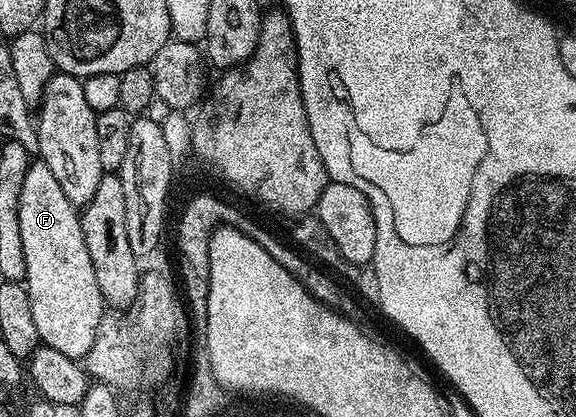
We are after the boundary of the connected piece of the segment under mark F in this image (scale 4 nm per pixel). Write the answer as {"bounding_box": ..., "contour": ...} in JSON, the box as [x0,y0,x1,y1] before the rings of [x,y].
{"bounding_box":[18,159,104,359],"contour":[[[40,159],[31,160],[28,175],[24,175],[24,187],[20,187],[18,214],[20,243],[24,243],[26,264],[24,284],[32,303],[32,319],[36,322],[39,342],[70,358],[82,359],[93,347],[96,329],[104,314],[104,302],[89,259],[88,247],[84,243],[79,206],[73,205],[68,195],[64,195],[64,190],[60,188],[60,183],[56,183],[52,171]]]}

